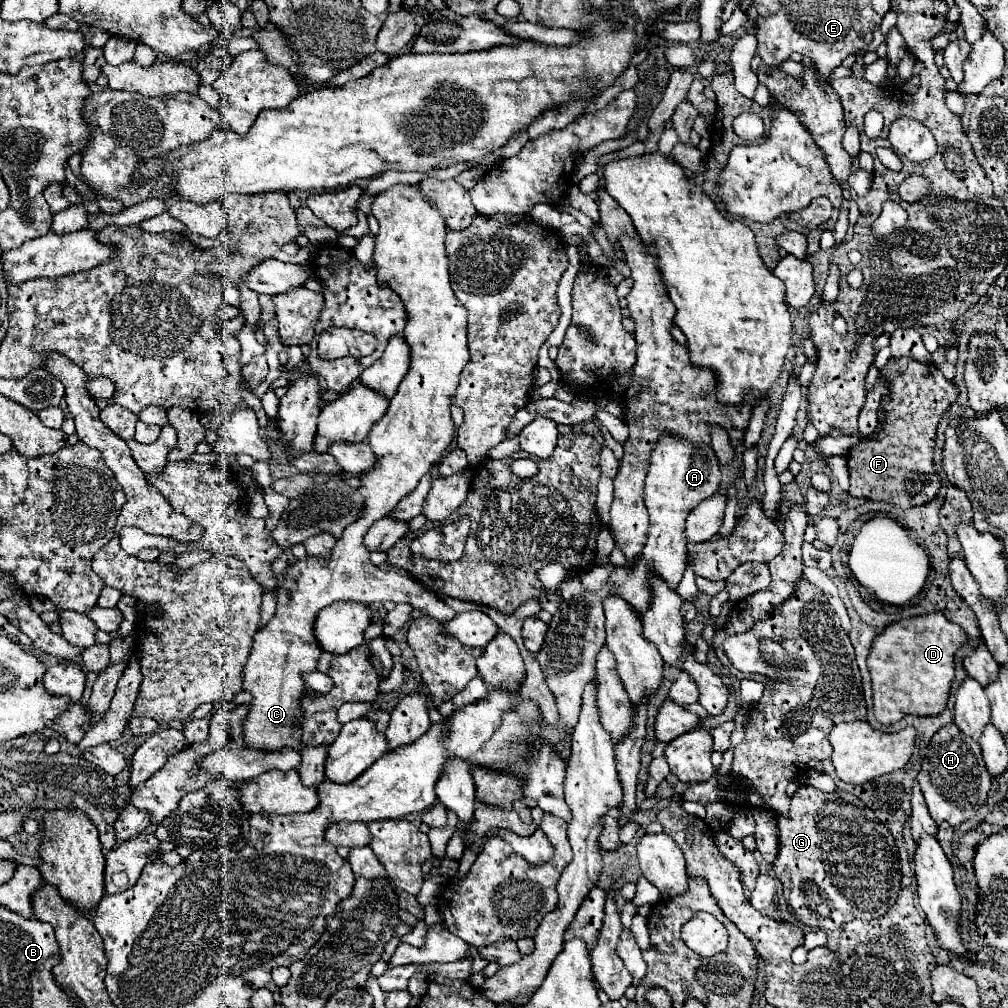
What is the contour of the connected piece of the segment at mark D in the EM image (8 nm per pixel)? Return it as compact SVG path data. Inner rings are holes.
M942 612L894 622L876 636L868 656L872 674L874 716L880 724L890 726L906 714L936 716L946 708L954 680L954 656L966 644L968 636L958 626L946 620Z

